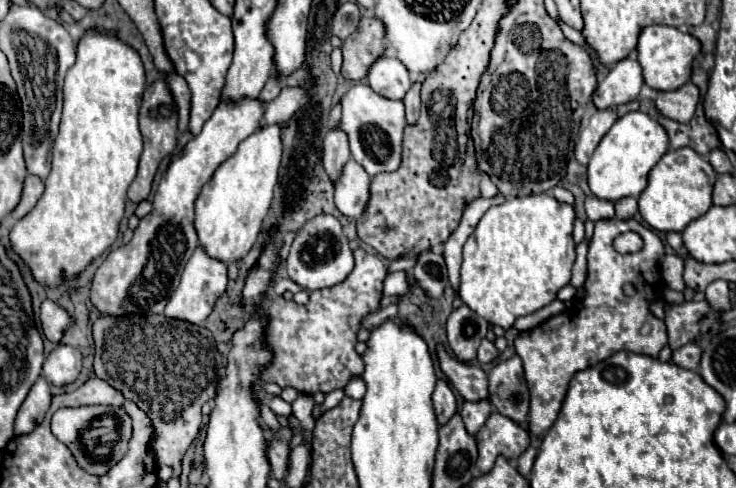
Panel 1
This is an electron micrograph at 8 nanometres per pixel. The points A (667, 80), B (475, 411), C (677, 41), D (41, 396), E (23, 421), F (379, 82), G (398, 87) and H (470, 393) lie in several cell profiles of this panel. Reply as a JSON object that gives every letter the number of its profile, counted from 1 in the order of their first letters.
{"A":1,"B":2,"C":1,"D":3,"E":3,"F":4,"G":4,"H":5}

